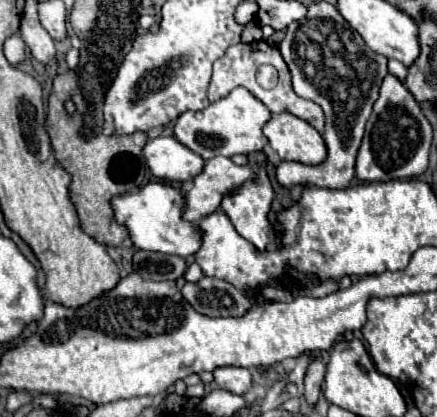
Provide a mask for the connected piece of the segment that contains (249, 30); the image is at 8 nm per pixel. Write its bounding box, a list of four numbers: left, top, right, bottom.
[242,22,262,42]

